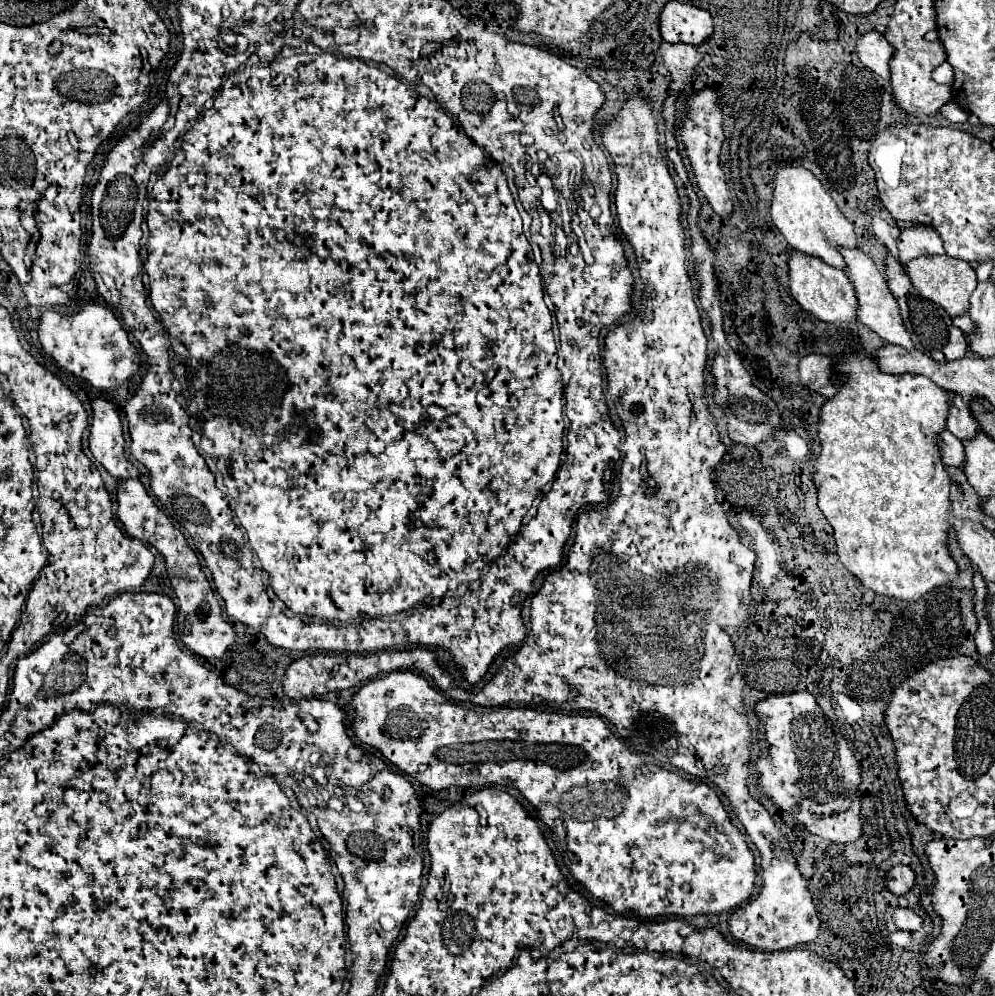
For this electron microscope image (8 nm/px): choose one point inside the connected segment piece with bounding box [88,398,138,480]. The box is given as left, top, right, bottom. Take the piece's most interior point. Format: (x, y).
(106, 443)

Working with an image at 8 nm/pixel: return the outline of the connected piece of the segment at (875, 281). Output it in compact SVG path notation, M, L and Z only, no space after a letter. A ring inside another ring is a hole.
M840 248L840 254L844 256L846 262L846 276L850 278L854 290L856 290L856 298L858 298L858 320L862 324L866 324L870 330L874 330L878 336L882 336L886 342L890 344L898 344L902 348L912 350L912 340L908 336L908 330L904 328L902 320L900 320L900 312L896 306L896 300L892 300L892 294L888 292L888 288L884 288L884 276L878 272L876 264L858 248Z

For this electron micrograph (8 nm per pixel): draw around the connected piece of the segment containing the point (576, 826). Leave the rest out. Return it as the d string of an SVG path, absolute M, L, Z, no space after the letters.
M390 672L382 678L374 678L368 684L364 684L354 696L352 696L354 716L352 716L352 728L356 738L382 752L386 760L390 760L400 772L414 776L422 786L430 790L444 790L452 786L460 788L486 788L486 786L506 786L512 784L520 790L520 794L536 808L538 818L544 824L552 824L552 818L560 818L566 828L566 846L576 856L576 862L570 866L570 872L576 882L582 884L586 892L590 892L594 898L606 902L614 912L634 912L640 918L658 918L658 916L696 916L696 914L720 914L720 912L732 912L738 904L748 900L756 868L754 868L754 856L744 840L744 836L738 832L738 828L730 822L728 812L720 804L716 792L698 782L690 782L682 778L680 774L668 772L658 766L644 764L638 754L630 752L604 724L600 716L594 714L546 714L546 712L534 712L528 708L494 708L494 710L480 710L480 708L462 708L456 704L450 704L436 688L432 688L426 678L414 674L414 672Z

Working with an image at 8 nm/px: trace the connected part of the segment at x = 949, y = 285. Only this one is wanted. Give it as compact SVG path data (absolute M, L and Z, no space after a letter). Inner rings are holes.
M920 256L906 264L906 272L912 278L912 284L934 304L942 306L950 316L968 312L968 298L976 288L976 272L966 260L956 260L950 256Z

